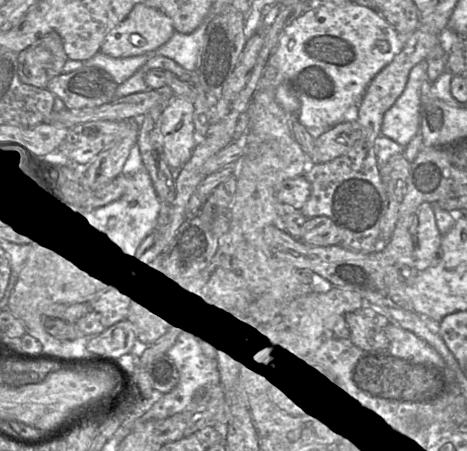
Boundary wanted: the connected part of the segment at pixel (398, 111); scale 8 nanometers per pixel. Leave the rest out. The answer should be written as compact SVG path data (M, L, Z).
M423 60L412 68L404 91L383 117L381 135L404 148L420 128L421 87L425 81L427 62Z

